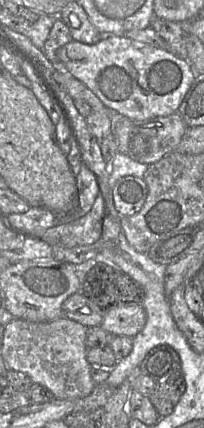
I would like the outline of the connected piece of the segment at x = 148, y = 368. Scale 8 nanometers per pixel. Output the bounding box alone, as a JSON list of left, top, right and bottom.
[139,345,181,382]

